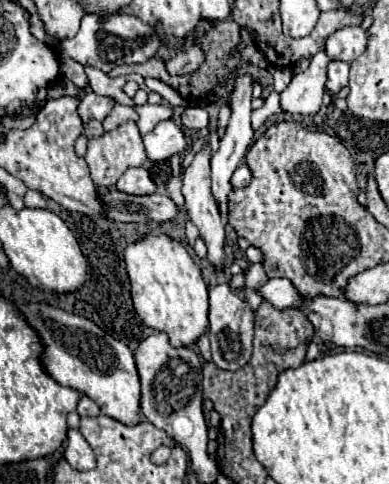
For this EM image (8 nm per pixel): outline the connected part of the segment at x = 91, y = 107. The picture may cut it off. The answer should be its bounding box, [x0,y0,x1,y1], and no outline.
[78,93,114,123]

